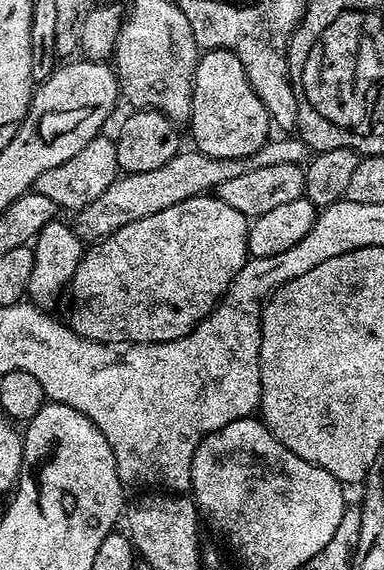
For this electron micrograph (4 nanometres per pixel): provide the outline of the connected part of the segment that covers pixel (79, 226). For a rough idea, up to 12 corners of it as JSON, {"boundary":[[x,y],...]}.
{"boundary":[[298,136],[253,156],[210,158],[194,148],[153,172],[123,174],[74,215],[84,243],[216,191],[225,180],[306,164]]}

